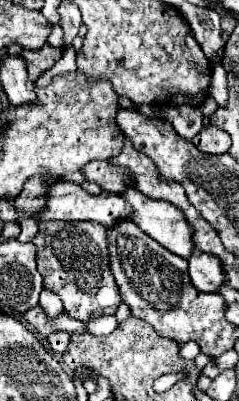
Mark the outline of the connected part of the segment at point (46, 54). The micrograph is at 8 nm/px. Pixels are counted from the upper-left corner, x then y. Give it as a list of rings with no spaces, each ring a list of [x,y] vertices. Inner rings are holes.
[[[46,44],[42,50],[24,50],[22,58],[26,58],[28,62],[30,80],[36,82],[46,70],[50,70],[62,58],[62,48],[54,48]]]

